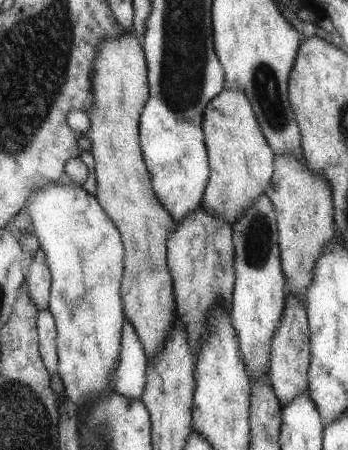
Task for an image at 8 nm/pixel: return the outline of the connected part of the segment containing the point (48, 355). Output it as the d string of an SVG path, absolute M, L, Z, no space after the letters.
M47 310L38 312L38 346L43 365L51 375L58 374L58 343L56 323L52 313Z

